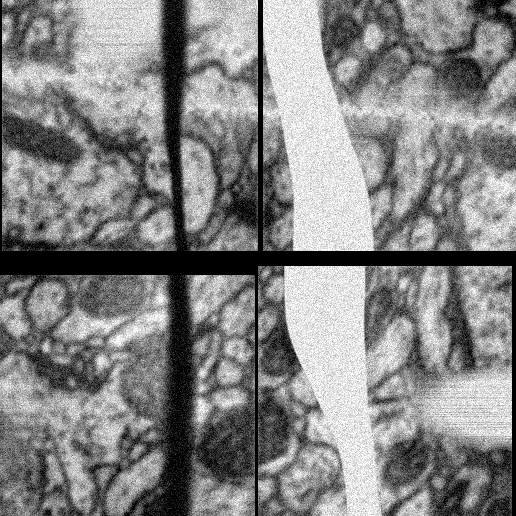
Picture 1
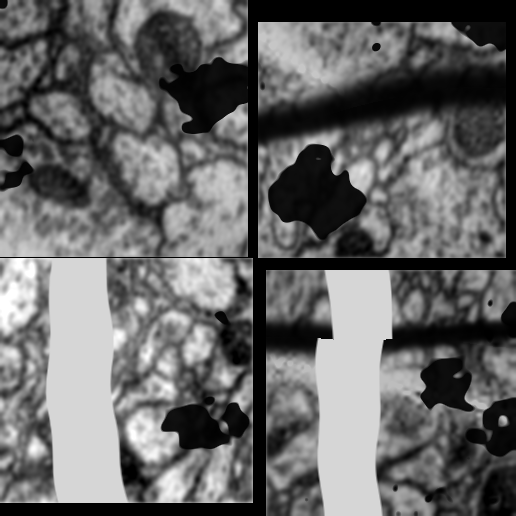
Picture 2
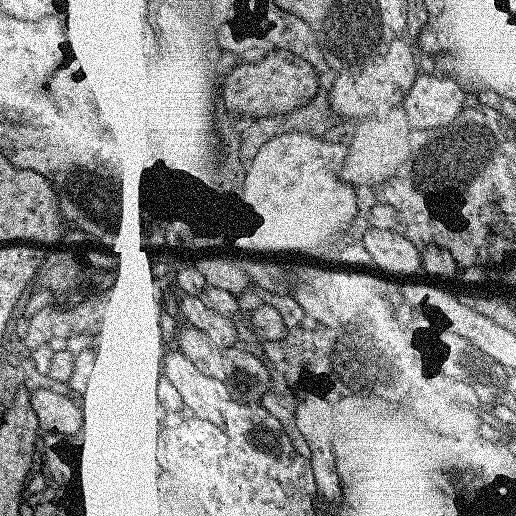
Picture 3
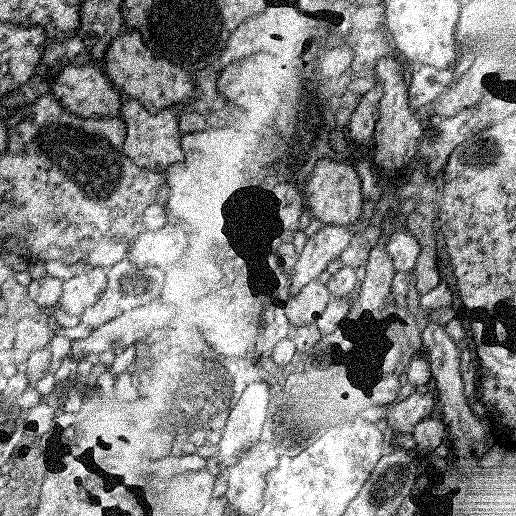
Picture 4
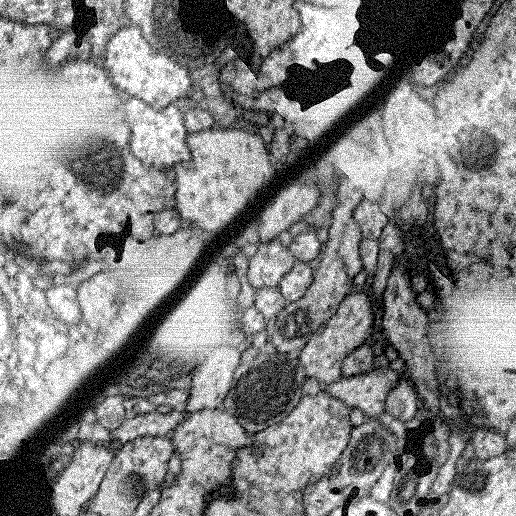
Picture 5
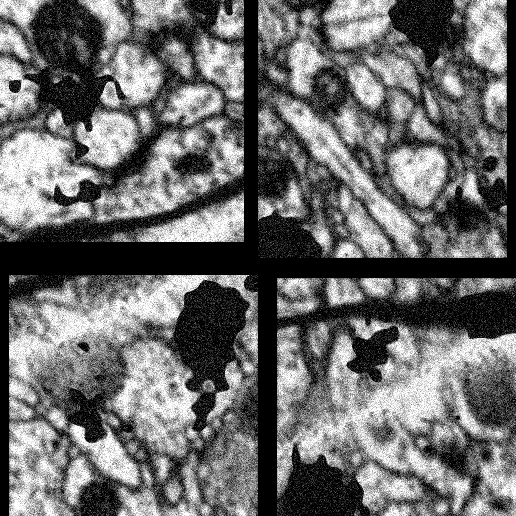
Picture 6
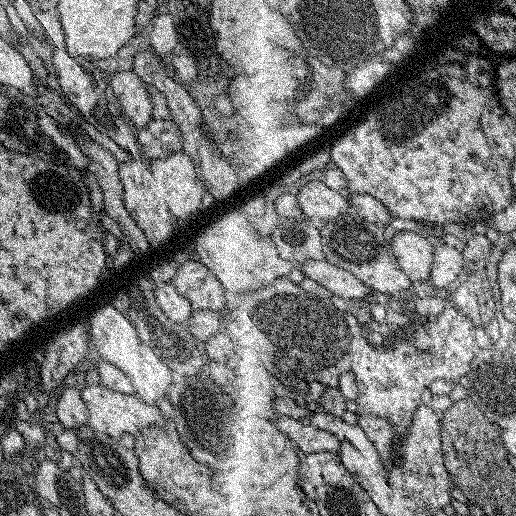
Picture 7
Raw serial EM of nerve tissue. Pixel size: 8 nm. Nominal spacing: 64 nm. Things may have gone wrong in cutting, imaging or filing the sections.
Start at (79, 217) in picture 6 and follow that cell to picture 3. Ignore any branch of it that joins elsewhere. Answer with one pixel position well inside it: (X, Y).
(295, 202)

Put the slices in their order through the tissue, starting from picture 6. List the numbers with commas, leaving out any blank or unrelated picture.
6, 2, 1, 7, 5, 4, 3

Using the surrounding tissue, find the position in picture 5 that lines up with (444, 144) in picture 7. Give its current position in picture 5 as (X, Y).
(48, 179)

